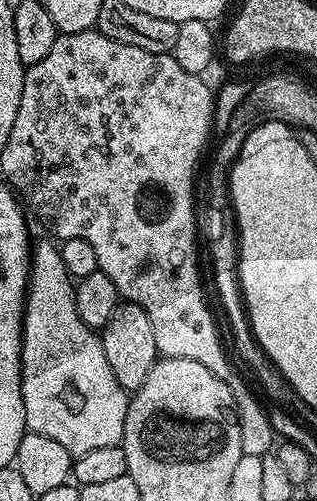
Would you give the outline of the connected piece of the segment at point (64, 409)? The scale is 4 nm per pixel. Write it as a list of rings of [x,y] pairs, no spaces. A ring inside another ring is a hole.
[[[35,242],[30,260],[30,281],[26,289],[26,308],[22,310],[22,396],[24,397],[26,430],[35,431],[44,437],[52,437],[52,441],[64,445],[64,449],[68,449],[71,456],[77,457],[92,449],[104,449],[104,445],[117,447],[121,444],[124,417],[128,413],[130,395],[122,388],[120,381],[116,381],[116,373],[112,373],[112,365],[108,365],[108,357],[104,357],[101,334],[95,328],[84,325],[84,321],[80,321],[80,313],[76,313],[75,286],[75,280],[70,278],[68,269],[64,269],[64,257],[60,257],[58,247],[55,244]]]

